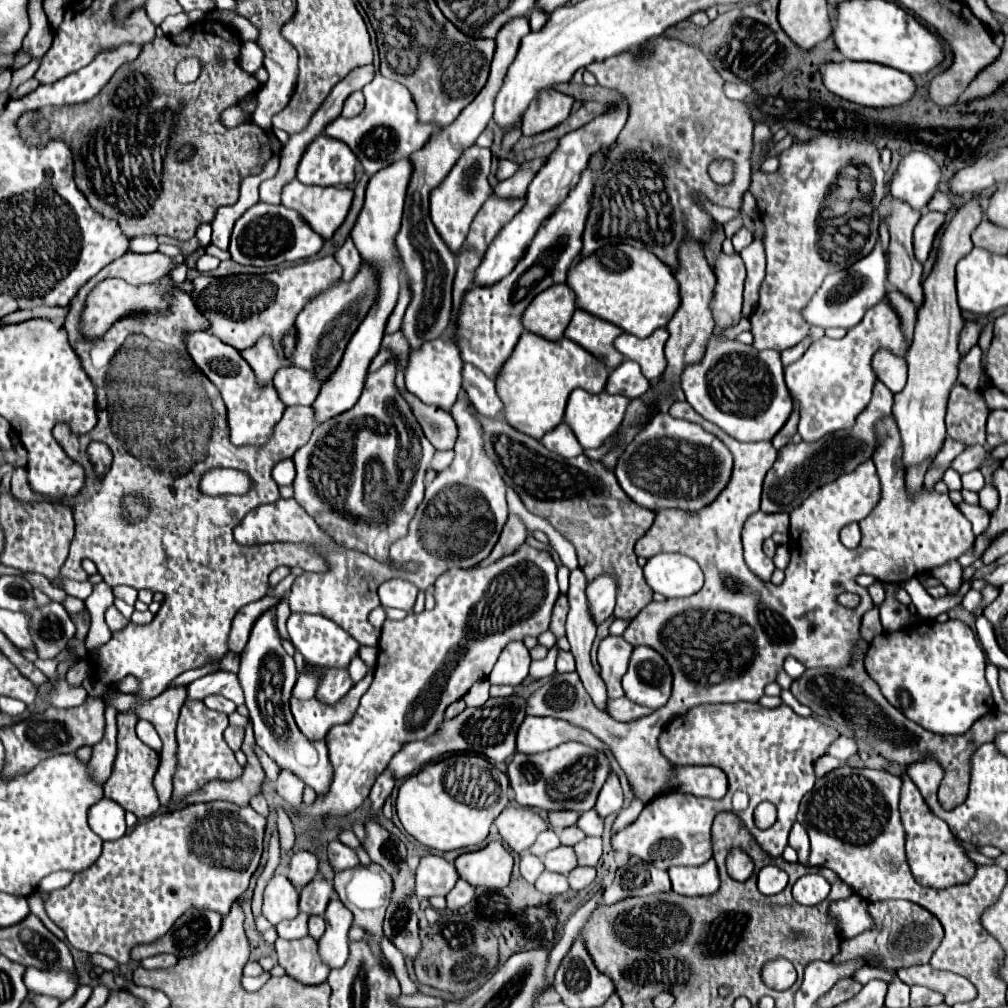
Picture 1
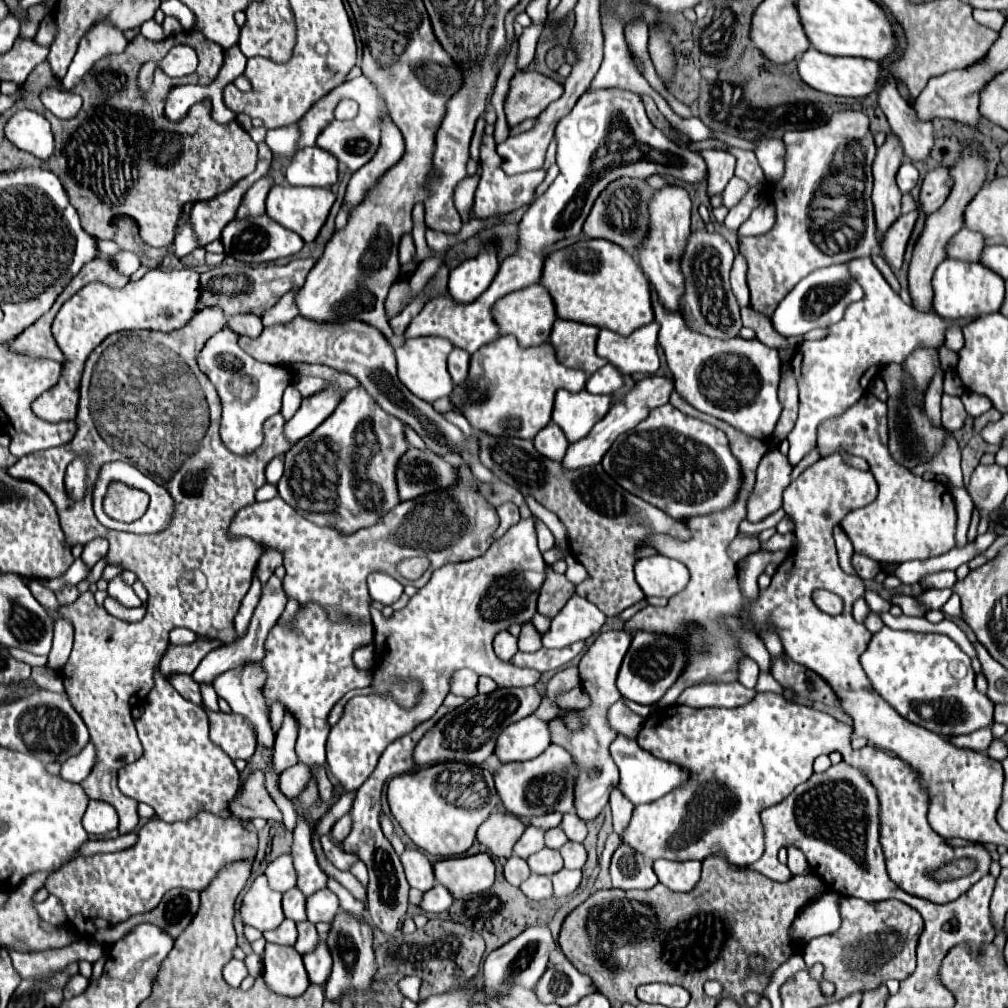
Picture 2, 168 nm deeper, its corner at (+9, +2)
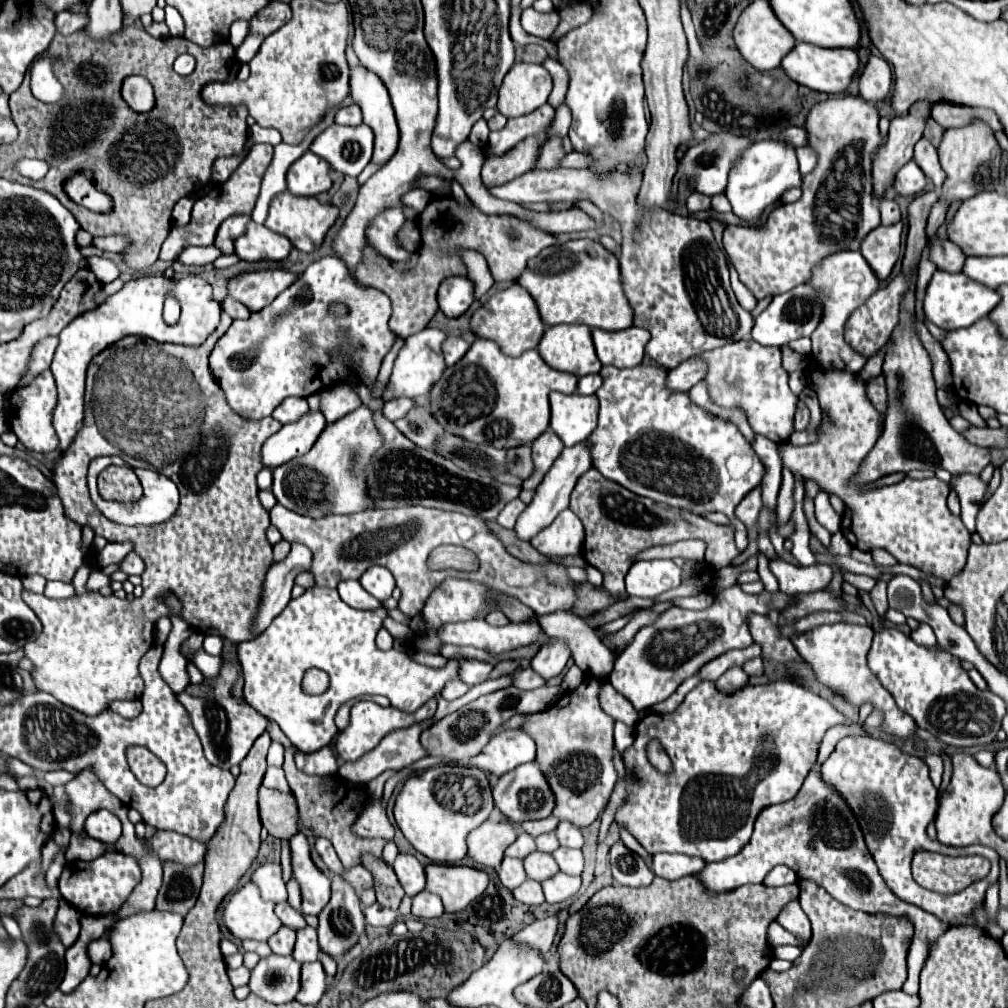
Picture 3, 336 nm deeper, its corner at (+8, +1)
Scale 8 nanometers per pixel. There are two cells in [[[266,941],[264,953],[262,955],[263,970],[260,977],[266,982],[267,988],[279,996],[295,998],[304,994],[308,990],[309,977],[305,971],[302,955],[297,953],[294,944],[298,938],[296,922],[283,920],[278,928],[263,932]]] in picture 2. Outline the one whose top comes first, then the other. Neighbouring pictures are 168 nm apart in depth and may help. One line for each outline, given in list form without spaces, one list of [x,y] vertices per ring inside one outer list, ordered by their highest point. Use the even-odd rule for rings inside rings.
[[[283,920],[278,928],[263,932],[266,943],[279,944],[281,946],[294,946],[298,938],[296,922]]]
[[[266,943],[262,955],[263,970],[260,977],[266,982],[267,988],[279,996],[295,998],[308,990],[309,977],[305,971],[302,955],[297,953],[294,946],[281,946],[279,944]]]

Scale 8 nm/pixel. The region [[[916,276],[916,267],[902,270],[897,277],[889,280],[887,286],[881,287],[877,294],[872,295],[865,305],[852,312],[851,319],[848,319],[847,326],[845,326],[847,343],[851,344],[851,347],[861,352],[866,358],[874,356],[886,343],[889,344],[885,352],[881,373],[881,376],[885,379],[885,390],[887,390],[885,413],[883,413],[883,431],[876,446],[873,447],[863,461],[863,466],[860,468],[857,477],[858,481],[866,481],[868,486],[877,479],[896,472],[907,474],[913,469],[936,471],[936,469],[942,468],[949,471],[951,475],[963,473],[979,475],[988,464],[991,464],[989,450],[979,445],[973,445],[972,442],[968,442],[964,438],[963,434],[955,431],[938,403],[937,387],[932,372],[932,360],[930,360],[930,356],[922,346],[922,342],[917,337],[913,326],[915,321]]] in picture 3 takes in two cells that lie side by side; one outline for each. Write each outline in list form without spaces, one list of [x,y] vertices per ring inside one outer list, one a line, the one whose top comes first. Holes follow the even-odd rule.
[[[916,267],[902,270],[897,277],[889,280],[887,286],[881,287],[877,294],[872,295],[865,305],[852,312],[851,319],[848,319],[847,326],[845,326],[845,338],[851,347],[861,352],[864,357],[869,358],[890,342],[892,332],[895,332],[897,325],[899,325],[902,300],[907,295],[907,291],[911,290],[916,276]]]
[[[915,283],[911,285],[911,290],[907,291],[902,300],[899,325],[895,332],[892,332],[882,364],[881,376],[885,379],[885,390],[887,390],[883,431],[876,446],[863,461],[857,477],[858,481],[866,481],[868,486],[877,479],[896,472],[907,474],[913,469],[936,471],[942,468],[951,475],[963,473],[979,475],[988,464],[991,464],[989,450],[973,445],[963,434],[955,431],[938,403],[932,360],[913,326],[915,287]]]

